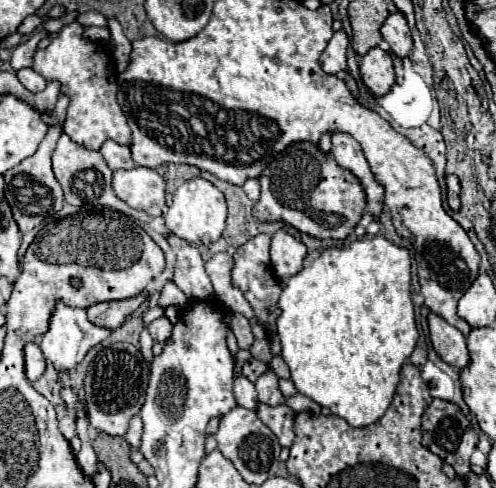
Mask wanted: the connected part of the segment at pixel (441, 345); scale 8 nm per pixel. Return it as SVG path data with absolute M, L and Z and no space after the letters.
M429 313L427 321L429 321L429 339L431 339L431 345L437 351L437 355L445 363L449 363L457 369L463 369L469 363L465 335L459 333L457 327L443 321L443 317L439 317L437 313Z

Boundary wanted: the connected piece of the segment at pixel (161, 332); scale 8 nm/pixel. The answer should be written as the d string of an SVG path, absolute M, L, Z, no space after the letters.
M159 317L159 319L155 319L147 329L149 329L149 333L151 333L151 337L155 339L155 341L159 341L159 343L165 343L169 337L171 337L171 323L169 323L169 319L167 317Z

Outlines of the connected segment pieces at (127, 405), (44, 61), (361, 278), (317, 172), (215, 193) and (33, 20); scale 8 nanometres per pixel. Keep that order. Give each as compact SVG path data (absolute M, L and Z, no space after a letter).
M117 343L101 347L91 361L85 377L85 401L89 425L109 435L125 435L129 421L139 413L145 401L145 389L149 381L149 367L143 355L129 343Z
M73 21L65 25L59 35L45 47L37 49L33 69L47 81L59 81L61 93L71 97L63 131L87 149L99 149L105 139L129 145L131 129L117 105L117 73L111 67L109 47L105 43L89 43L83 39L83 27Z
M375 235L371 239L355 239L355 241L345 243L341 247L327 247L321 251L319 249L309 251L307 257L303 259L303 269L283 283L283 291L281 291L277 307L281 311L281 315L275 321L277 335L281 341L281 357L291 371L291 381L295 383L295 389L299 393L303 393L305 397L313 399L315 403L329 407L329 411L333 415L343 417L351 427L367 427L367 425L375 423L377 419L381 419L385 415L385 411L389 409L391 399L395 395L395 389L399 383L399 369L409 359L411 351L415 349L417 337L419 337L417 327L415 327L413 303L411 303L411 255L409 255L409 251L393 245L389 239L385 239L381 235Z
M309 141L291 143L259 177L261 199L253 207L259 221L285 221L297 231L319 239L345 239L365 211L365 191L359 179L339 167L331 153L323 153Z
M195 177L191 181L183 183L175 191L173 203L165 213L165 225L173 235L177 235L189 243L209 245L221 237L221 233L225 229L225 217L227 217L227 203L225 203L223 193L219 189L215 189L209 181Z
M31 15L31 17L27 17L27 19L19 25L17 33L21 33L21 35L31 35L39 25L41 25L41 17L39 17L39 15Z

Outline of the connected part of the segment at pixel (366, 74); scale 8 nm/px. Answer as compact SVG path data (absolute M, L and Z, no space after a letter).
M379 47L369 49L367 55L361 57L359 73L361 73L363 85L369 89L373 97L387 95L391 87L395 85L395 71L393 71L391 55Z

